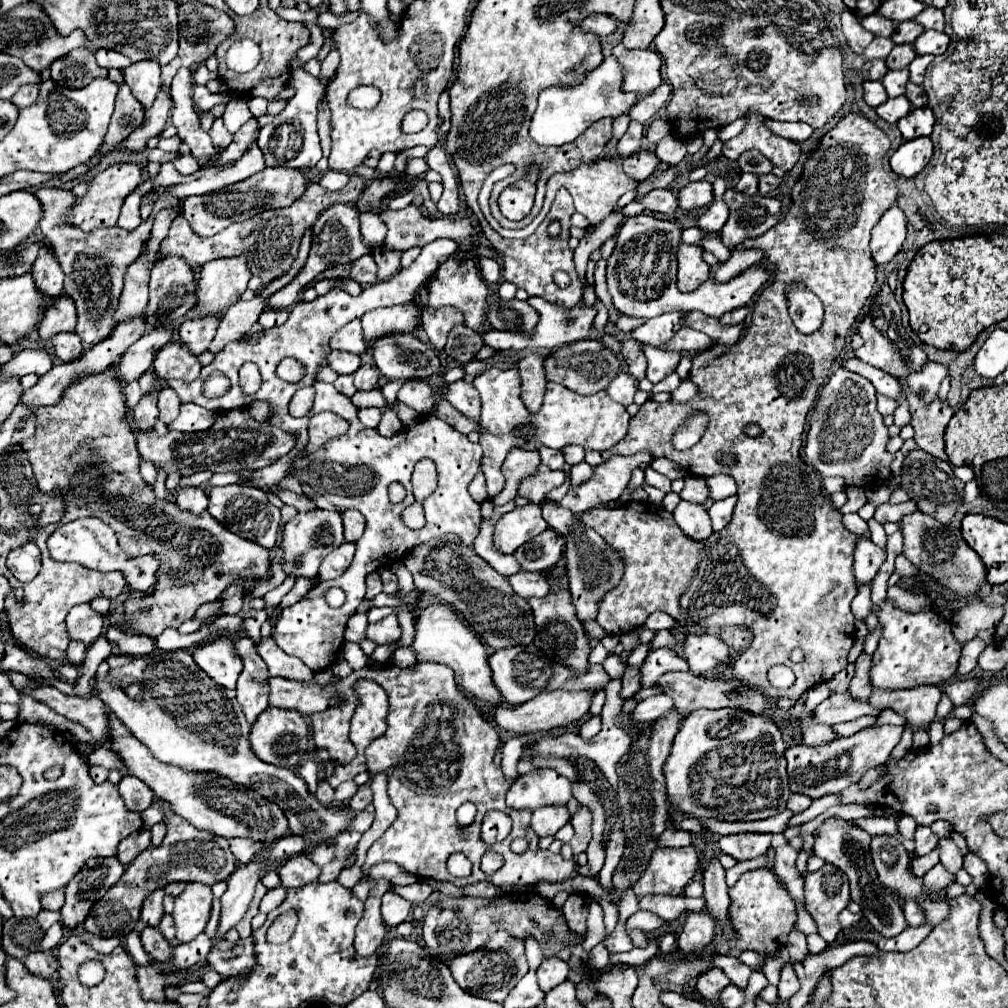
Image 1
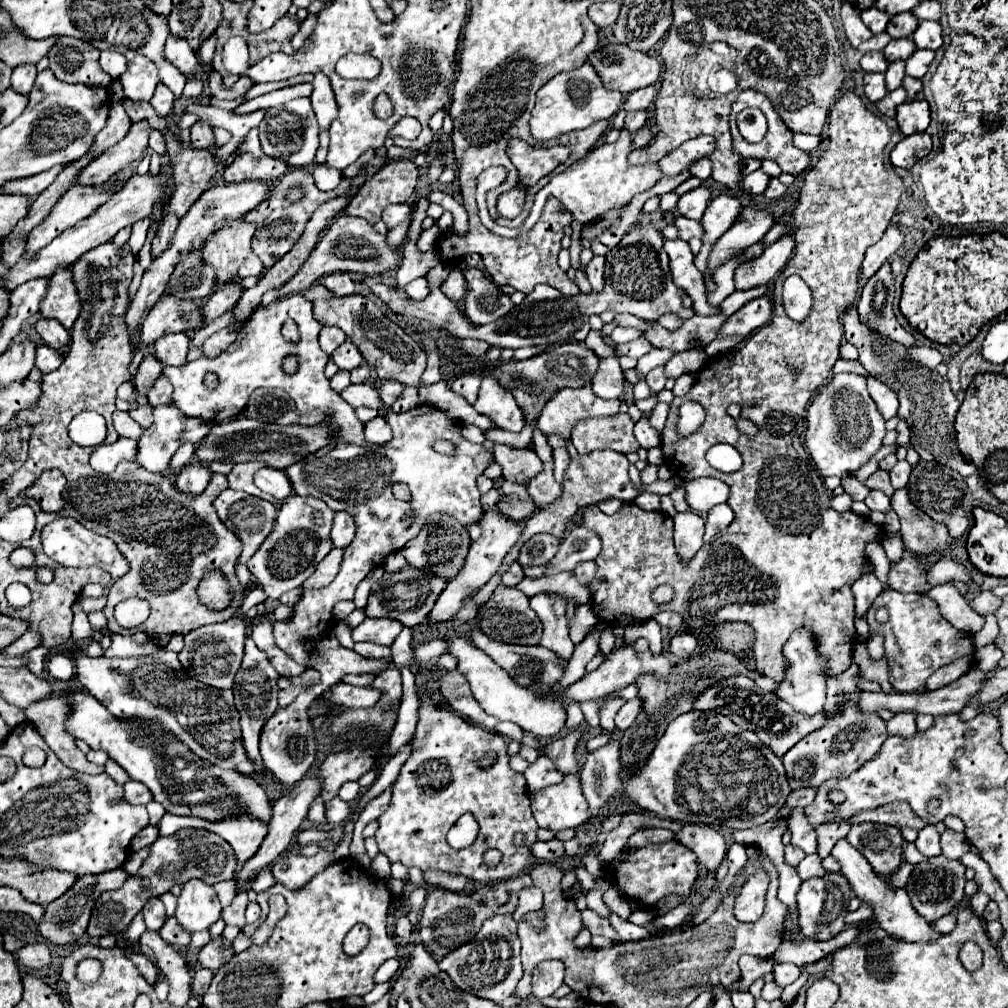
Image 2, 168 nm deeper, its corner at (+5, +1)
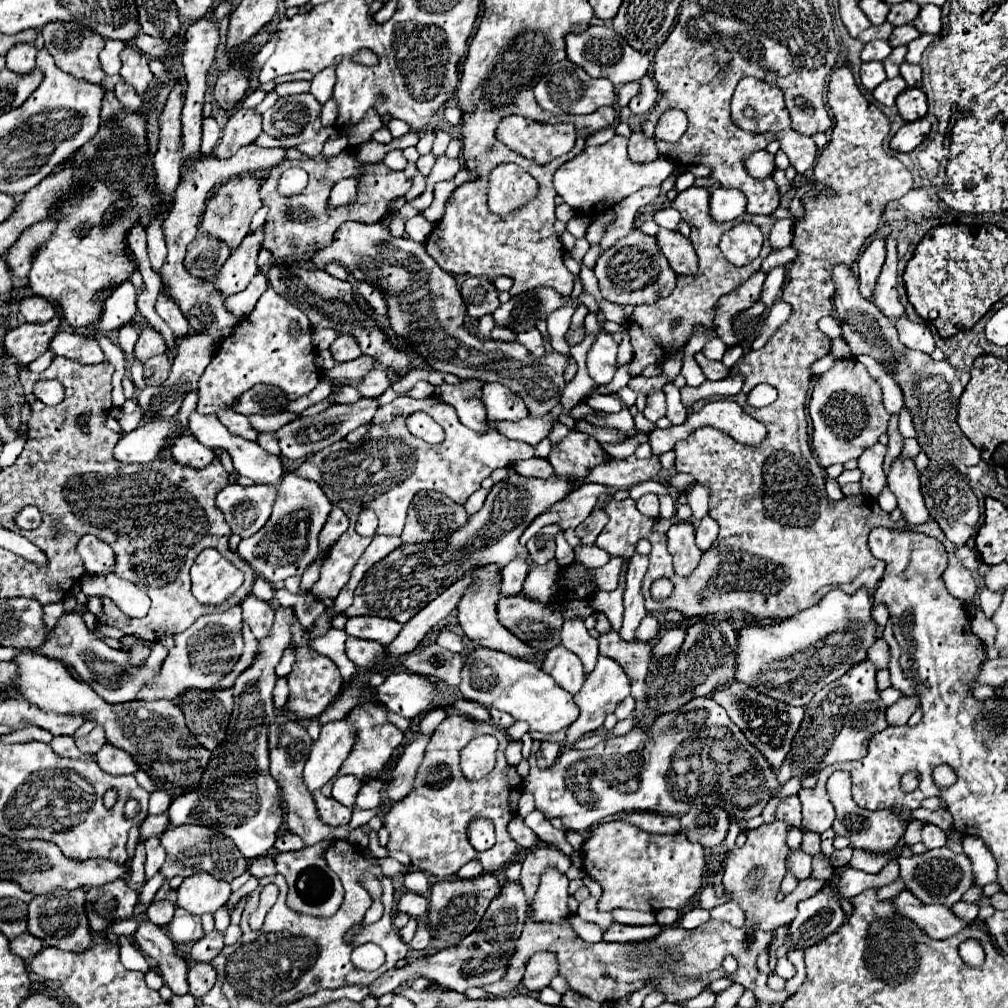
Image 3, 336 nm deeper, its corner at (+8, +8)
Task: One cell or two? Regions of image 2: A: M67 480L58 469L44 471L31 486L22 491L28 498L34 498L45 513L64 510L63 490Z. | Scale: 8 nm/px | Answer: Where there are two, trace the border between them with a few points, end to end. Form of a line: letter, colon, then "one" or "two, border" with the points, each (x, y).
A: one

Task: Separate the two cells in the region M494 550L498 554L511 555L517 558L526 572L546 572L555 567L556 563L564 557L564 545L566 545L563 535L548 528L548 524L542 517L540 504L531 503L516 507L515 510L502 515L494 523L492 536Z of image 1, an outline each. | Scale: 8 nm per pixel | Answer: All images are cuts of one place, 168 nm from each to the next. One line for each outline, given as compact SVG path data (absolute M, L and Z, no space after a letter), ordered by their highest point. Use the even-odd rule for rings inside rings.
M529 502L523 507L517 506L494 523L494 550L506 556L514 554L521 544L527 543L546 529L548 524L542 517L540 504Z
M548 528L521 544L521 547L514 552L514 557L526 572L546 572L555 567L556 563L564 557L563 535Z

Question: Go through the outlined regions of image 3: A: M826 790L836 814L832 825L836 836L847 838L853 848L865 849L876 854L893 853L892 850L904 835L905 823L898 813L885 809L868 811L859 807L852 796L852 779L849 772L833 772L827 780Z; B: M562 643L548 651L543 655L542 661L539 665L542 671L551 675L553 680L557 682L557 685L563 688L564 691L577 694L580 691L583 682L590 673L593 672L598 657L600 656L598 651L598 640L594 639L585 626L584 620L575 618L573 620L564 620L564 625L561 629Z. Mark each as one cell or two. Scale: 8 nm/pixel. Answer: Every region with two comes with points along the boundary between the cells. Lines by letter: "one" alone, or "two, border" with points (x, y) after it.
A: one
B: two, border (560, 644), (580, 661), (585, 676)

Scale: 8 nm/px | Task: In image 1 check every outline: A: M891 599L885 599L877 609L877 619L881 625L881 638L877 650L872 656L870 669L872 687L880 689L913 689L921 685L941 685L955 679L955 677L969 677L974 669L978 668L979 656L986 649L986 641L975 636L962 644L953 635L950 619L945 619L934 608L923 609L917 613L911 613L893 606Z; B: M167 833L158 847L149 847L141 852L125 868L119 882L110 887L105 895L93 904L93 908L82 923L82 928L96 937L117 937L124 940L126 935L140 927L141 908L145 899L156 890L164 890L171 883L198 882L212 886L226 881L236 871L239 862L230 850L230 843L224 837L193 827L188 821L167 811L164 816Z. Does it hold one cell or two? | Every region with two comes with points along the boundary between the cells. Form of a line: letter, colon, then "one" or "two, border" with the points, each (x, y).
A: two, border (963, 644), (957, 659), (956, 676)
B: one

